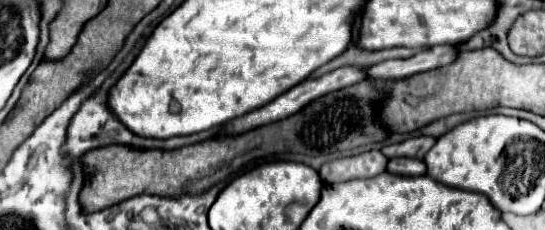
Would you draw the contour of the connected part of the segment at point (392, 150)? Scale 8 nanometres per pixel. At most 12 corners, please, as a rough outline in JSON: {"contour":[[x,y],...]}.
{"contour":[[411,137],[385,145],[385,157],[423,159],[435,137]]}

